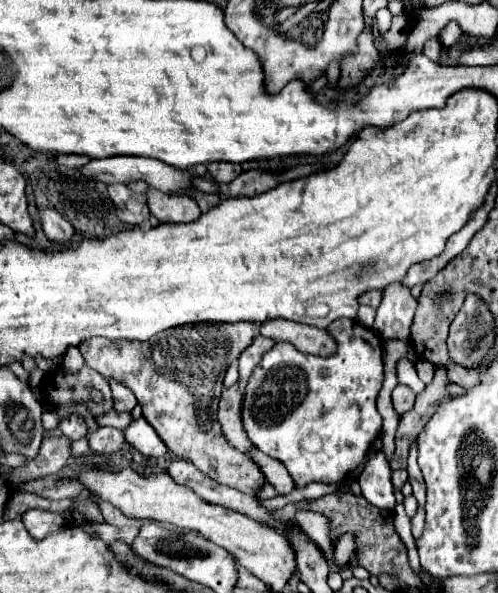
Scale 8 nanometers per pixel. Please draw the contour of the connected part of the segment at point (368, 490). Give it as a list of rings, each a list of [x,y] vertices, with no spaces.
[[[377,451],[365,465],[365,469],[359,475],[359,485],[363,491],[363,497],[375,503],[381,509],[393,509],[395,507],[395,495],[391,485],[391,469],[387,463],[387,455],[383,451]]]

